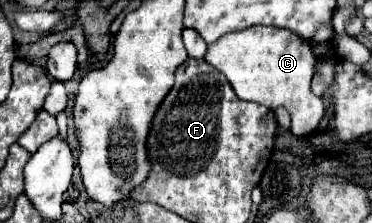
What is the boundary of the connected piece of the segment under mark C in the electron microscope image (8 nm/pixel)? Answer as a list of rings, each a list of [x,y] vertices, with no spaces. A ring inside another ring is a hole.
[[[254,26],[242,32],[226,34],[209,45],[205,60],[214,68],[224,70],[240,100],[256,102],[270,110],[284,106],[292,116],[290,130],[294,136],[312,134],[324,118],[324,100],[310,92],[316,56],[310,50],[310,42],[298,38],[298,34],[290,30]]]

